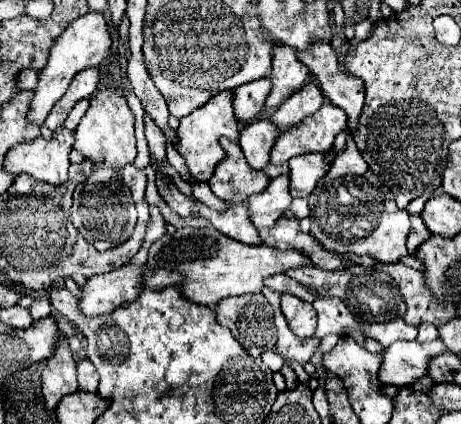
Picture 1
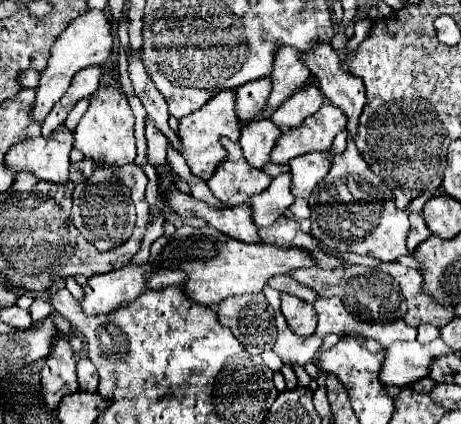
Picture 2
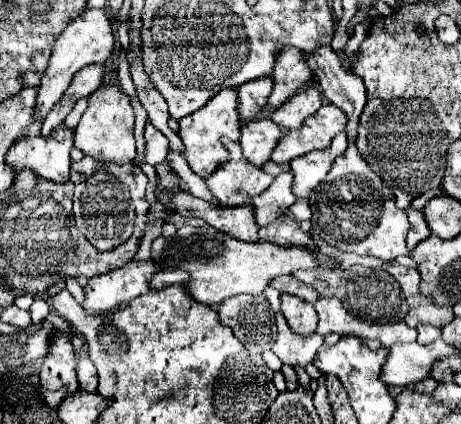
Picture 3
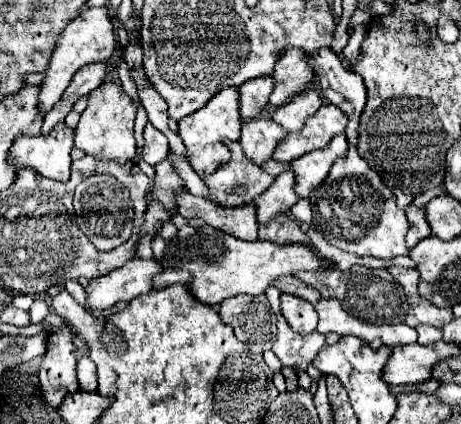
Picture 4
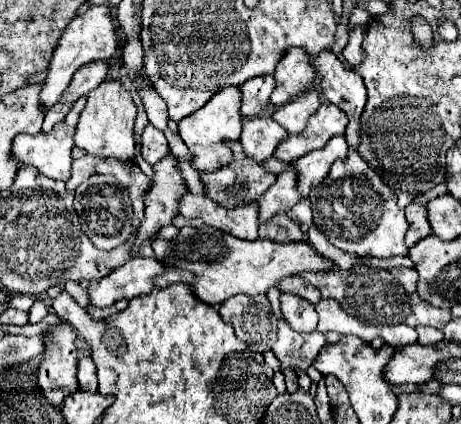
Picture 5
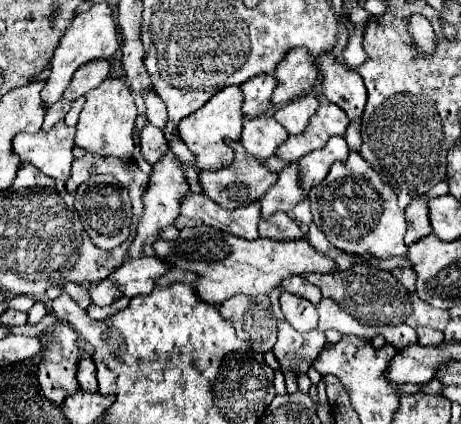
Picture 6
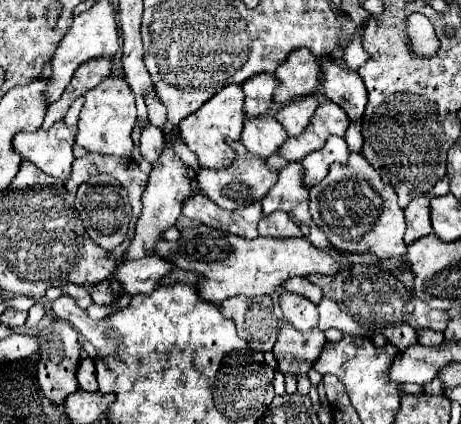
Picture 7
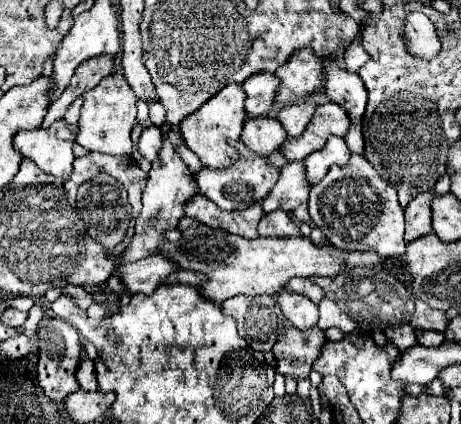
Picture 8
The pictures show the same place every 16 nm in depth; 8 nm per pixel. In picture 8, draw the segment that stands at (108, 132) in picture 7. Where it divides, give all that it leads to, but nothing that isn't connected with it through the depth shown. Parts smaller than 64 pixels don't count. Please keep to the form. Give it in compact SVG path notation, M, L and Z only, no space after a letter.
M110 74L102 80L102 84L84 94L76 142L88 148L90 152L130 156L132 154L130 132L134 126L136 126L136 96L122 74Z

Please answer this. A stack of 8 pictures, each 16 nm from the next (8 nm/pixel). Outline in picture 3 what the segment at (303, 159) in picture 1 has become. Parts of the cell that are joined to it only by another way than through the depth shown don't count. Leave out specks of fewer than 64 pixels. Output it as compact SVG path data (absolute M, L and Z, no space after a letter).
M340 132L332 140L330 148L308 152L304 156L298 156L296 160L290 160L290 168L294 174L294 184L292 184L294 196L308 198L310 192L316 188L316 184L320 184L328 174L334 158L344 152L346 152L346 132Z

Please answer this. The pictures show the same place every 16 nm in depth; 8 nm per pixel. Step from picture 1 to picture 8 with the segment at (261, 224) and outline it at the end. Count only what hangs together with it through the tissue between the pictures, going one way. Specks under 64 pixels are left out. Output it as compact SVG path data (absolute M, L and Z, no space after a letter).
M288 162L282 172L276 186L270 190L270 194L262 200L264 214L270 214L274 210L292 212L298 204L308 200L310 184L304 180L304 164L302 162Z

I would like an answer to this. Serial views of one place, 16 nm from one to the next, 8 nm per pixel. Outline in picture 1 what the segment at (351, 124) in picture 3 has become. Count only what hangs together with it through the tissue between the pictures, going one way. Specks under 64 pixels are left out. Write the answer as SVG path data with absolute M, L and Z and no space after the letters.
M314 40L312 48L308 50L298 50L298 60L318 78L324 96L348 114L348 130L354 132L364 106L362 80L342 74L334 48L322 40Z

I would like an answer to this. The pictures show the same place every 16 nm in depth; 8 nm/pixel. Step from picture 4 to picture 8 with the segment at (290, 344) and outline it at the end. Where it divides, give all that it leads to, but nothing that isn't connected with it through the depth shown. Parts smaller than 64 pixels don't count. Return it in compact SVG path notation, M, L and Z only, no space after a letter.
M282 326L282 332L278 334L278 342L272 348L278 364L276 370L296 380L308 378L312 370L312 362L316 360L316 356L320 356L324 342L326 338L320 328L312 328L310 340L306 340L304 332L290 326Z

